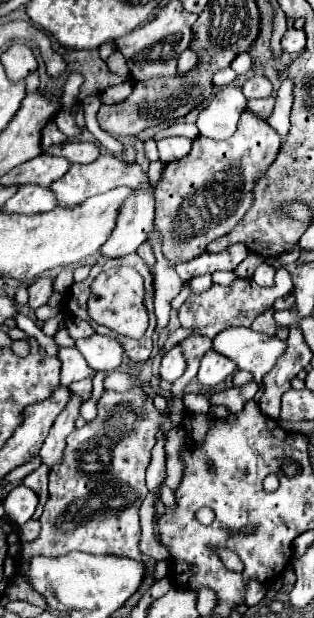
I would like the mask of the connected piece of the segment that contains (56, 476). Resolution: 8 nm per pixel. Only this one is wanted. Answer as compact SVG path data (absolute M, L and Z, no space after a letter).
M133 387L127 393L105 389L97 403L97 417L69 435L65 461L51 467L49 501L39 519L41 535L27 543L23 553L59 557L83 551L141 559L137 511L147 495L145 469L151 461L159 427L165 427L167 435L181 423L161 419L161 413L141 387Z

